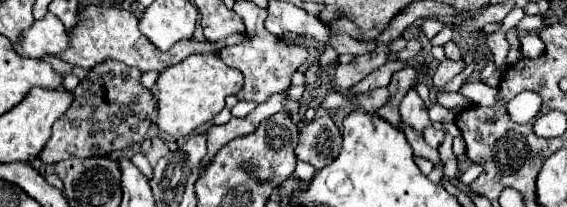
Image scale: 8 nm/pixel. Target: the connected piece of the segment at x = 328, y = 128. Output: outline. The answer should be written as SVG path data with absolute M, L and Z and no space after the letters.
M318 117L310 123L304 123L300 129L296 157L314 165L316 169L324 169L338 157L342 149L342 133L332 121L332 117Z

